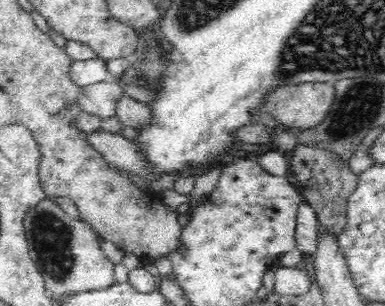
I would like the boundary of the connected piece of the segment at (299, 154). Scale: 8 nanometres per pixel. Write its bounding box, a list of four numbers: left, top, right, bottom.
[290,145,358,236]

